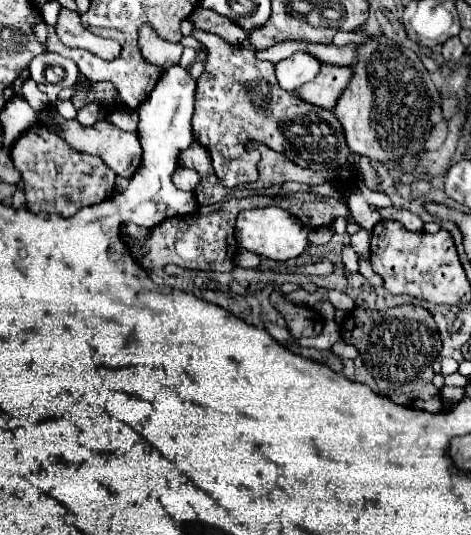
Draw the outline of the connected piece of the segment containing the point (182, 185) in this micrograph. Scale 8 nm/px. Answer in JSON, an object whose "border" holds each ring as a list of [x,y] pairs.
{"border":[[[179,167],[175,173],[173,173],[173,183],[177,189],[183,189],[183,191],[195,191],[197,185],[201,181],[201,175],[195,171],[195,169],[187,169],[187,167]]]}

